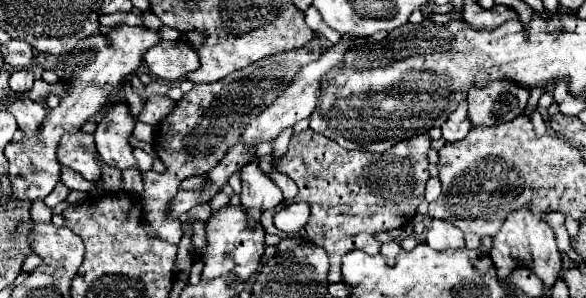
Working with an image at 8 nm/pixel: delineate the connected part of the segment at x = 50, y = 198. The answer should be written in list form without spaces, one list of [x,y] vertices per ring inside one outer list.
[[[59,181],[59,183],[57,183],[57,187],[55,187],[55,189],[53,189],[45,199],[43,199],[43,203],[45,203],[45,207],[53,209],[53,207],[55,207],[57,203],[61,203],[65,197],[67,197],[67,187]]]

